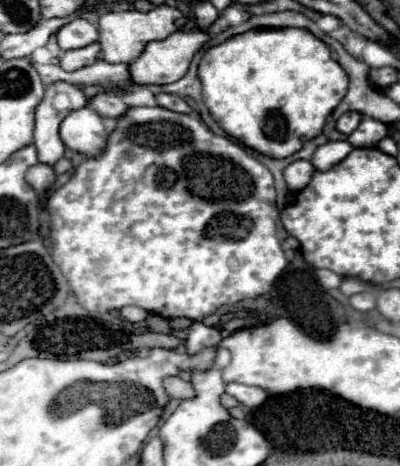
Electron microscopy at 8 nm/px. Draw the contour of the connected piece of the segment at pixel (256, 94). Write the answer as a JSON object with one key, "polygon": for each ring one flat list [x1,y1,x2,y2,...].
{"polygon":[[301,28,249,30,209,48,199,62,199,80,203,84,203,102,213,120,231,138,269,158,287,158,301,150,303,142,313,140,347,92,345,70,331,56,329,46]]}

